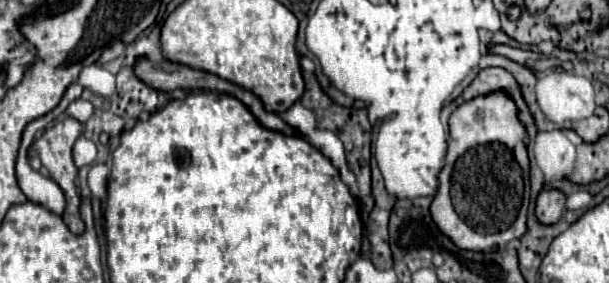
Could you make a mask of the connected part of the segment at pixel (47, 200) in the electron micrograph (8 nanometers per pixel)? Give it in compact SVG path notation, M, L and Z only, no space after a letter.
M72 83L62 101L58 103L58 107L44 115L44 117L38 117L34 119L26 129L24 129L24 135L22 135L22 145L20 145L20 153L18 153L18 161L16 161L16 177L18 177L18 185L22 189L22 193L32 201L32 203L40 203L44 207L48 207L50 211L54 211L56 215L62 215L64 213L64 205L66 205L66 197L62 193L62 189L58 187L56 181L52 181L50 177L44 177L40 175L38 171L34 171L30 167L30 161L28 161L28 149L34 141L34 135L38 129L44 129L52 119L56 119L60 113L66 111L68 103L78 99L82 95L84 87L80 87L80 83Z

